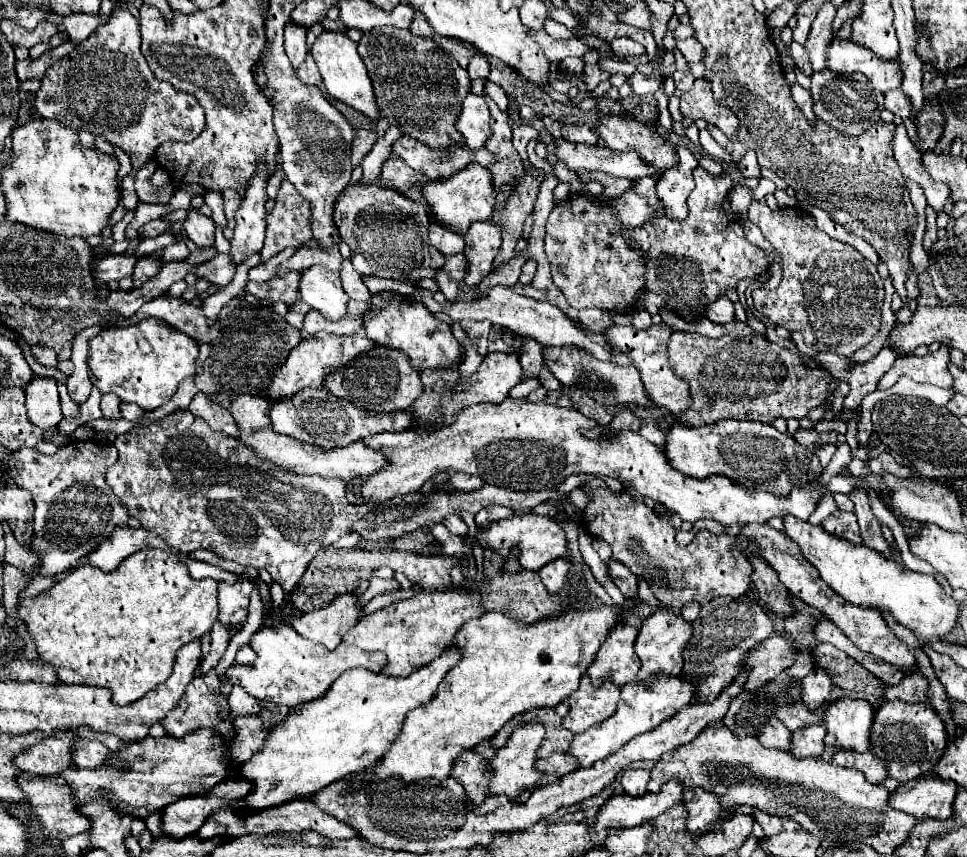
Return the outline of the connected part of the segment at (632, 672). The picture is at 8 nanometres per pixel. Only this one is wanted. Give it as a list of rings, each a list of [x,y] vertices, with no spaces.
[[[615,625],[607,639],[601,643],[593,663],[587,669],[593,687],[609,679],[615,685],[625,685],[635,681],[637,671],[641,667],[639,657],[633,651],[633,641],[637,637],[637,627],[631,625]]]

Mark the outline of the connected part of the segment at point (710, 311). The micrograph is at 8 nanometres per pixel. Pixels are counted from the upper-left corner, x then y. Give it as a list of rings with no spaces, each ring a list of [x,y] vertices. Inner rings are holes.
[[[721,295],[713,305],[703,309],[703,317],[713,323],[721,323],[721,325],[729,323],[733,321],[733,303],[725,295]]]

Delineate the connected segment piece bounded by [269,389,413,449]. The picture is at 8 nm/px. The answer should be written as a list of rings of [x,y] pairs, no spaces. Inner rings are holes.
[[[303,389],[291,397],[281,397],[273,401],[269,417],[275,433],[291,435],[299,441],[311,441],[313,445],[323,445],[325,449],[335,449],[335,445],[347,445],[351,441],[359,441],[363,437],[383,433],[383,431],[389,431],[389,433],[405,431],[413,425],[411,411],[367,413],[339,397],[333,397],[331,393],[327,393],[327,389]]]

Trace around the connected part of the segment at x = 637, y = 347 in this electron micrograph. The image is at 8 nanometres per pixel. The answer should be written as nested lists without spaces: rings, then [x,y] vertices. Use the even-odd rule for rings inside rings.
[[[659,323],[659,325],[653,325],[645,331],[639,331],[635,327],[621,327],[621,325],[613,325],[605,337],[611,345],[617,345],[619,351],[623,351],[625,355],[629,355],[635,363],[635,367],[641,371],[641,379],[645,383],[645,389],[647,389],[647,395],[651,397],[651,401],[657,405],[657,407],[663,407],[667,409],[669,413],[683,413],[689,409],[691,405],[691,393],[689,393],[689,383],[681,377],[677,377],[673,373],[673,369],[669,369],[669,363],[667,363],[667,357],[669,357],[669,337],[671,337],[673,329],[667,327],[665,323]]]

